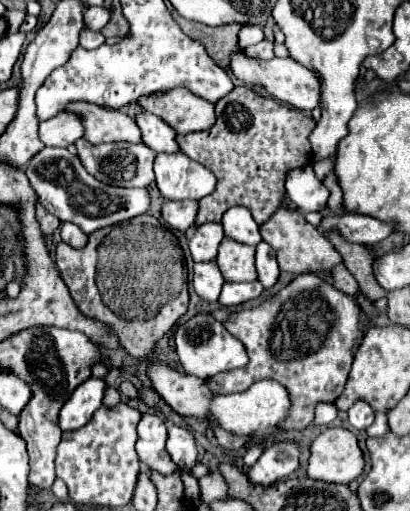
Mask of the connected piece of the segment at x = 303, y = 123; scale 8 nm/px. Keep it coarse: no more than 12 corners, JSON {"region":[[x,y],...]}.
{"region":[[238,85],[210,129],[178,135],[210,169],[196,227],[234,205],[258,225],[288,171],[308,165],[314,119]]}

